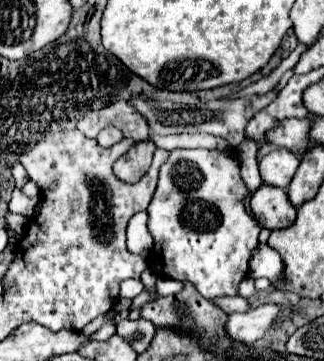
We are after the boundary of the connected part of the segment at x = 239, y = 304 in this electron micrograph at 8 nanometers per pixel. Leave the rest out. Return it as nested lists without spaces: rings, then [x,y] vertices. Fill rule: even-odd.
[[[220,297],[212,301],[216,307],[220,307],[224,313],[238,313],[238,311],[248,311],[248,301],[244,297]]]

